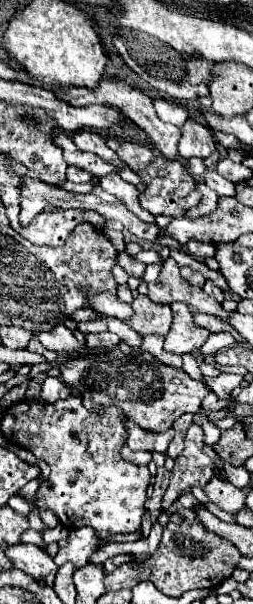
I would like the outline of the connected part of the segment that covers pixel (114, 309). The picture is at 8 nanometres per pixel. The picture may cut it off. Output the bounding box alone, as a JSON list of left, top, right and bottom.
[89,292,133,320]

